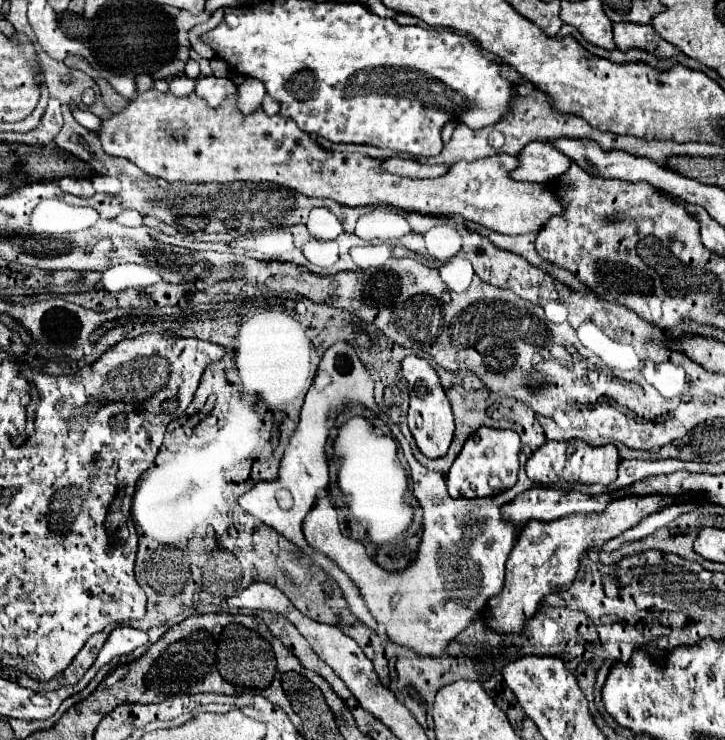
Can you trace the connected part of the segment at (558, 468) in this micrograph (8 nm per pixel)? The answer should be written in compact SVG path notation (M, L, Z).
M570 439L570 441L548 441L542 447L538 447L532 457L526 463L526 475L538 483L538 485L552 485L558 481L566 483L584 483L584 485L610 485L616 479L616 469L618 469L620 457L618 449L614 445L604 445L604 447L590 447L588 443L580 439Z

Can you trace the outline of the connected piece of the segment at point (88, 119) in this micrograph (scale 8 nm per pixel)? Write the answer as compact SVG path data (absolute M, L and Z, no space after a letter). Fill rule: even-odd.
M74 109L74 119L76 119L82 127L86 127L86 129L90 129L90 131L98 131L98 129L100 129L100 123L102 123L102 119L100 119L98 115L94 115L94 113L90 113L90 111L82 111L82 109Z

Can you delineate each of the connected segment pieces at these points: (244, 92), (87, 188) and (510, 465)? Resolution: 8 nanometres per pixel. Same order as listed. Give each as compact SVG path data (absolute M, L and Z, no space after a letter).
M244 79L240 85L240 97L238 97L238 109L240 113L248 115L262 107L262 101L266 97L264 83L260 79Z
M64 177L64 179L58 181L58 185L60 185L60 189L64 193L72 193L76 197L92 197L96 193L90 179L70 179L70 177Z
M480 427L476 433L472 433L456 461L452 463L446 483L450 497L490 497L496 493L502 493L516 485L518 477L518 455L520 455L520 437L518 433L510 429L492 429L492 427Z

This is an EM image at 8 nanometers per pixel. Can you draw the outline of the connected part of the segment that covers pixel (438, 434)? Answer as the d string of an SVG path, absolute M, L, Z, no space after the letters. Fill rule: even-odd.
M408 355L402 361L402 373L408 381L408 391L410 391L410 411L408 411L408 427L410 433L418 445L418 449L430 457L444 457L450 443L452 443L452 435L454 435L454 417L452 417L452 409L450 403L444 395L444 389L440 385L440 379L436 375L436 371L430 367L430 363L426 359L420 359L416 355Z

